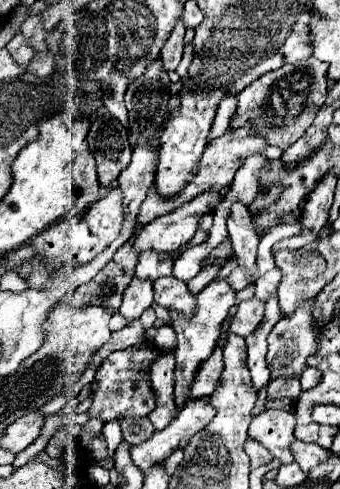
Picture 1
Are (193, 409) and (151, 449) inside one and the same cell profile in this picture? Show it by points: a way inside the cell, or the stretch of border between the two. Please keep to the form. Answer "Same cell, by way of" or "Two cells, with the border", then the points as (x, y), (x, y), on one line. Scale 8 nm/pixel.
Same cell, by way of (174, 429)

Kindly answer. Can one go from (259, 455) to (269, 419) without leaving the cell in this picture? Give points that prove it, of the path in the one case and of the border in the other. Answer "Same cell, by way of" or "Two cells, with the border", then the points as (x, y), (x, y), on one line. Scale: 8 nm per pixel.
Two cells, with the border (249, 437), (268, 447), (274, 458)

